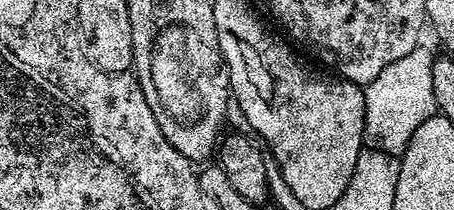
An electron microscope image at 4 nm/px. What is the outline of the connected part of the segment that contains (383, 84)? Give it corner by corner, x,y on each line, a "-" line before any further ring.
418,44
414,50
407,52
403,60
395,60
395,64
387,64
375,80
371,80
369,85
364,87
365,91
365,141
364,145
371,150
396,154
398,156
405,153
407,144
411,136
415,136
415,128
423,124
431,115
438,113
435,104
435,92
431,84
431,68
433,67
434,51
431,52
425,44

